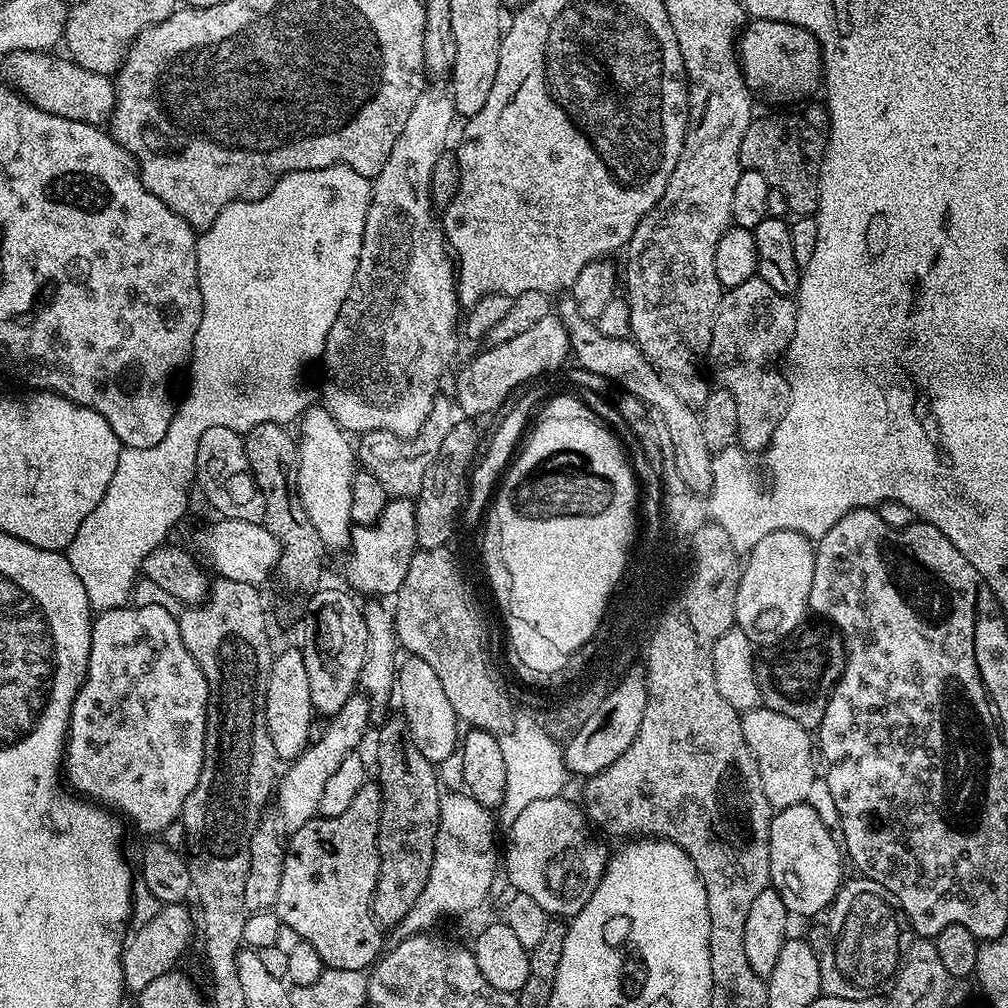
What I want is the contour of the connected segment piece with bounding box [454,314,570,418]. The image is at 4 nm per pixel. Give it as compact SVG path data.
M556 314L542 318L542 322L530 326L518 338L510 338L510 342L494 344L486 348L486 352L474 357L456 376L456 392L454 399L461 413L468 418L484 416L495 408L505 407L504 399L511 388L556 368L564 359L570 356L570 341L568 330Z

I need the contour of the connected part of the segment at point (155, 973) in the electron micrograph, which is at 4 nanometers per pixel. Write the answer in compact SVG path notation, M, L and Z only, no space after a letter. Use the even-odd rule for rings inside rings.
M184 902L165 904L150 918L150 922L139 925L125 939L122 954L122 974L124 986L129 993L139 994L146 990L146 985L154 982L162 974L173 971L177 967L176 959L183 954L192 940L192 916L188 913L189 905Z

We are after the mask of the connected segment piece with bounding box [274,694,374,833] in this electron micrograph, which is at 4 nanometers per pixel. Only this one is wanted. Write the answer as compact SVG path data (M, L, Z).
M357 694L346 698L346 706L338 710L327 723L324 724L322 738L312 740L308 747L283 769L278 780L278 787L274 792L274 804L280 811L279 819L284 819L283 827L289 833L297 832L306 822L316 819L322 802L322 790L326 790L326 781L338 770L342 758L353 755L354 750L364 740L368 732L368 715L374 711L367 696Z

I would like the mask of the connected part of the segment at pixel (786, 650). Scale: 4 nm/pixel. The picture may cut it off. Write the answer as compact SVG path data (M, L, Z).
M805 627L779 644L765 647L756 658L756 677L763 707L786 714L786 718L794 718L798 726L809 730L819 729L832 690L844 673L846 659L840 633L823 627Z

